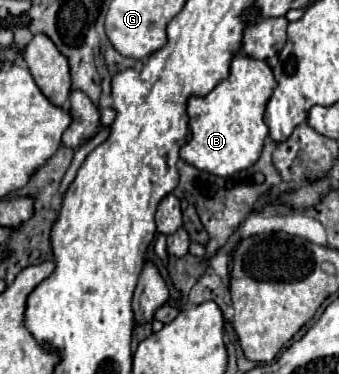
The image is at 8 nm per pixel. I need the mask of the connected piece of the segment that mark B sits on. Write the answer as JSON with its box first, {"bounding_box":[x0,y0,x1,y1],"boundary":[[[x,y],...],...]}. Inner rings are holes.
{"bounding_box":[180,52,276,176],"boundary":[[[238,52],[234,56],[230,76],[222,84],[218,84],[204,98],[190,98],[188,116],[192,138],[182,146],[180,158],[190,166],[214,176],[232,176],[250,168],[260,158],[264,140],[268,136],[264,110],[274,86],[276,80],[266,62]]]}

